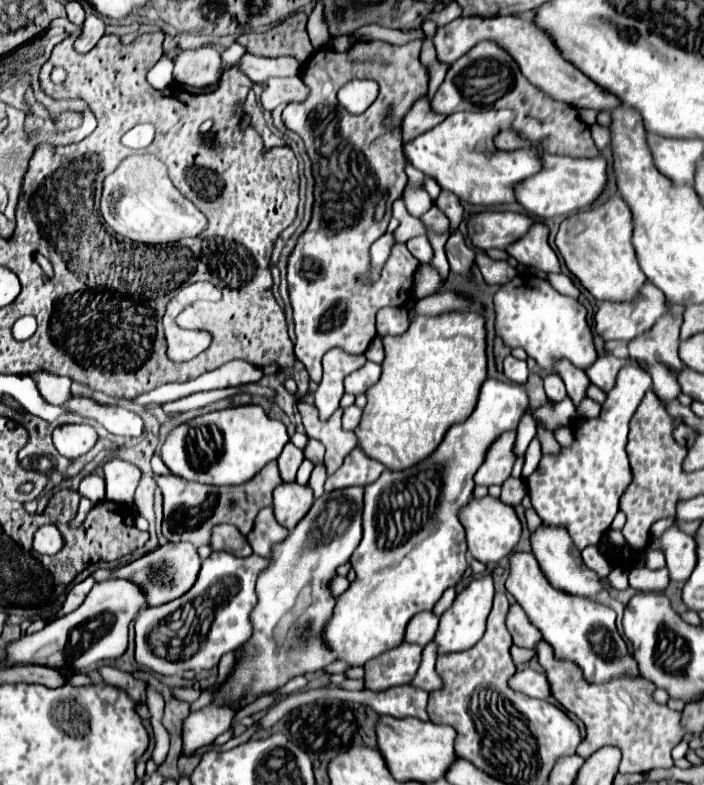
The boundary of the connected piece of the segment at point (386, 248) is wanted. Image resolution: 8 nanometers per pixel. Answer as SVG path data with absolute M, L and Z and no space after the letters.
M386 232L382 238L378 238L378 240L372 244L372 248L370 248L370 254L372 254L372 266L374 266L372 276L370 276L372 280L378 278L378 272L380 272L382 264L384 264L386 258L390 256L390 248L392 248L392 244L394 244L394 236L392 236L390 232Z

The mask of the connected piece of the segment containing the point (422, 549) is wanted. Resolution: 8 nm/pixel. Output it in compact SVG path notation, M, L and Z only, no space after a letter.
M488 378L480 388L478 404L470 418L462 424L452 426L446 432L442 444L432 452L432 456L424 458L408 470L384 470L376 482L364 488L364 536L350 558L356 580L344 594L338 596L334 614L330 616L322 632L322 640L328 650L336 652L336 660L346 662L348 666L364 666L368 660L380 656L382 652L396 648L404 642L408 620L412 620L412 616L418 612L432 610L444 590L452 584L458 584L468 566L466 534L458 516L472 498L472 476L484 462L486 452L496 436L508 430L518 430L520 416L524 416L524 412L528 410L530 404L524 386Z

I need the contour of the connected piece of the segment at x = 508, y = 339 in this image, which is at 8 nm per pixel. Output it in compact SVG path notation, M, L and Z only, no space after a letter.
M518 274L504 284L494 296L496 334L510 348L524 348L530 358L546 372L554 372L554 360L568 360L576 368L586 370L598 356L594 350L592 330L586 322L586 308L568 296L556 292L546 280L534 274Z

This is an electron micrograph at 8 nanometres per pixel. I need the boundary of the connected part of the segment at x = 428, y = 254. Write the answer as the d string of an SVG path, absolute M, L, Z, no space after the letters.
M426 236L412 238L412 240L406 242L406 246L408 246L408 250L410 250L422 264L426 264L426 262L430 262L430 260L434 258L434 250L432 250L432 246L430 246L430 242L428 242Z

